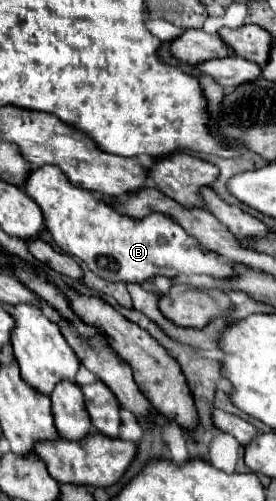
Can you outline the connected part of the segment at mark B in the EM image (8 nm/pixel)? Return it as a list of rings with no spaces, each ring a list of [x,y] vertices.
[[[55,166],[31,170],[25,182],[25,192],[37,202],[43,212],[47,232],[55,244],[79,258],[99,278],[109,282],[145,282],[151,276],[175,274],[207,274],[213,278],[233,276],[229,262],[215,252],[203,250],[171,216],[151,212],[143,220],[123,216],[109,208],[107,202],[95,200],[91,192],[71,186]]]

